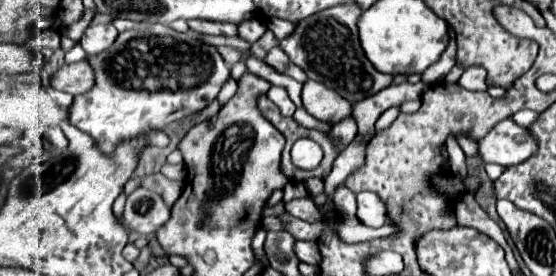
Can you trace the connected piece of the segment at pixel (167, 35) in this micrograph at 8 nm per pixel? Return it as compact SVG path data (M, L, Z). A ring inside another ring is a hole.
M148 24L142 28L134 28L118 34L116 44L108 48L108 52L98 52L96 56L86 58L92 64L96 74L96 84L74 98L68 108L68 120L78 130L90 134L102 152L112 152L120 140L132 138L148 128L166 128L172 120L188 116L192 112L208 106L220 92L222 84L230 76L230 66L222 60L214 46L204 44L194 34L180 34L164 24Z

